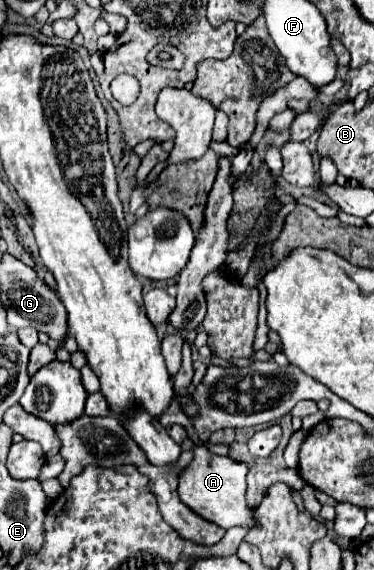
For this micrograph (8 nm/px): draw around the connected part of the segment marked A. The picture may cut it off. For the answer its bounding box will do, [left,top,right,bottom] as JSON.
[179,445,257,529]

